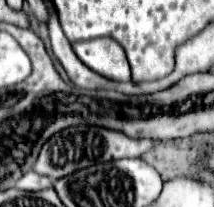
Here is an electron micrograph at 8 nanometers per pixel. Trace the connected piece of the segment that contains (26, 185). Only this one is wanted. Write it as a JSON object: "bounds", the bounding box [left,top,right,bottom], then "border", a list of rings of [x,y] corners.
{"bounds":[16,170,52,190],"border":[[[30,170],[18,180],[16,186],[20,190],[46,190],[46,188],[52,188],[52,180],[48,176],[40,176],[34,170]]]}

